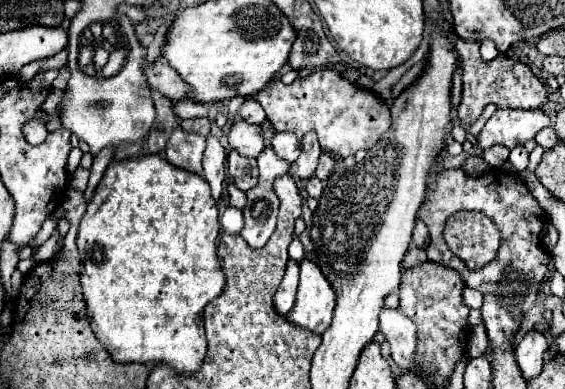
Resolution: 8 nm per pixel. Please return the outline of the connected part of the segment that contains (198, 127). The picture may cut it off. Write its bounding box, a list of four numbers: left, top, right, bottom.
[181,118,211,136]

